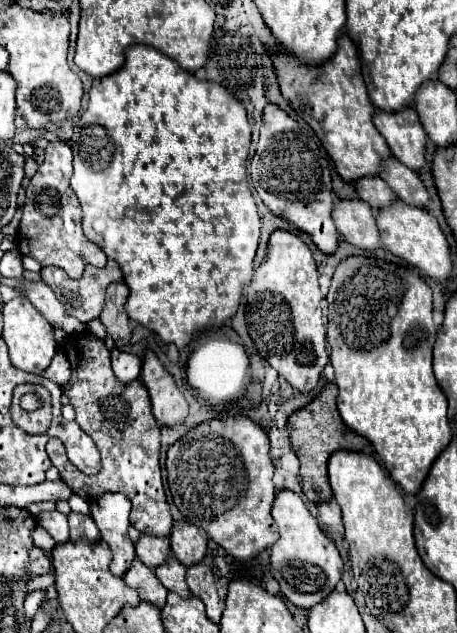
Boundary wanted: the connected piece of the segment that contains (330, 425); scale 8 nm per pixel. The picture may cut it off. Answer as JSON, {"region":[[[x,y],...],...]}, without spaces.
{"region":[[[329,383],[319,397],[315,397],[307,407],[299,409],[297,413],[293,413],[289,417],[287,429],[289,429],[289,437],[293,443],[293,451],[297,453],[299,461],[301,461],[301,485],[303,485],[303,493],[307,495],[309,501],[313,503],[327,503],[331,501],[333,493],[331,493],[331,485],[329,485],[329,477],[327,477],[327,461],[331,457],[331,453],[335,451],[367,451],[369,441],[357,433],[353,433],[339,417],[337,411],[337,387],[333,383]]]}

